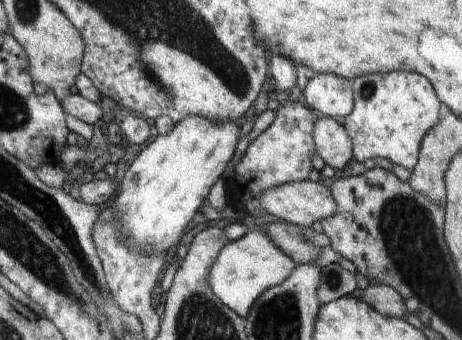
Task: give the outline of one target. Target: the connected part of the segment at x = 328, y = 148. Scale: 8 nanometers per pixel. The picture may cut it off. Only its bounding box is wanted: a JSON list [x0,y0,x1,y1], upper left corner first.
[313,118,353,174]

